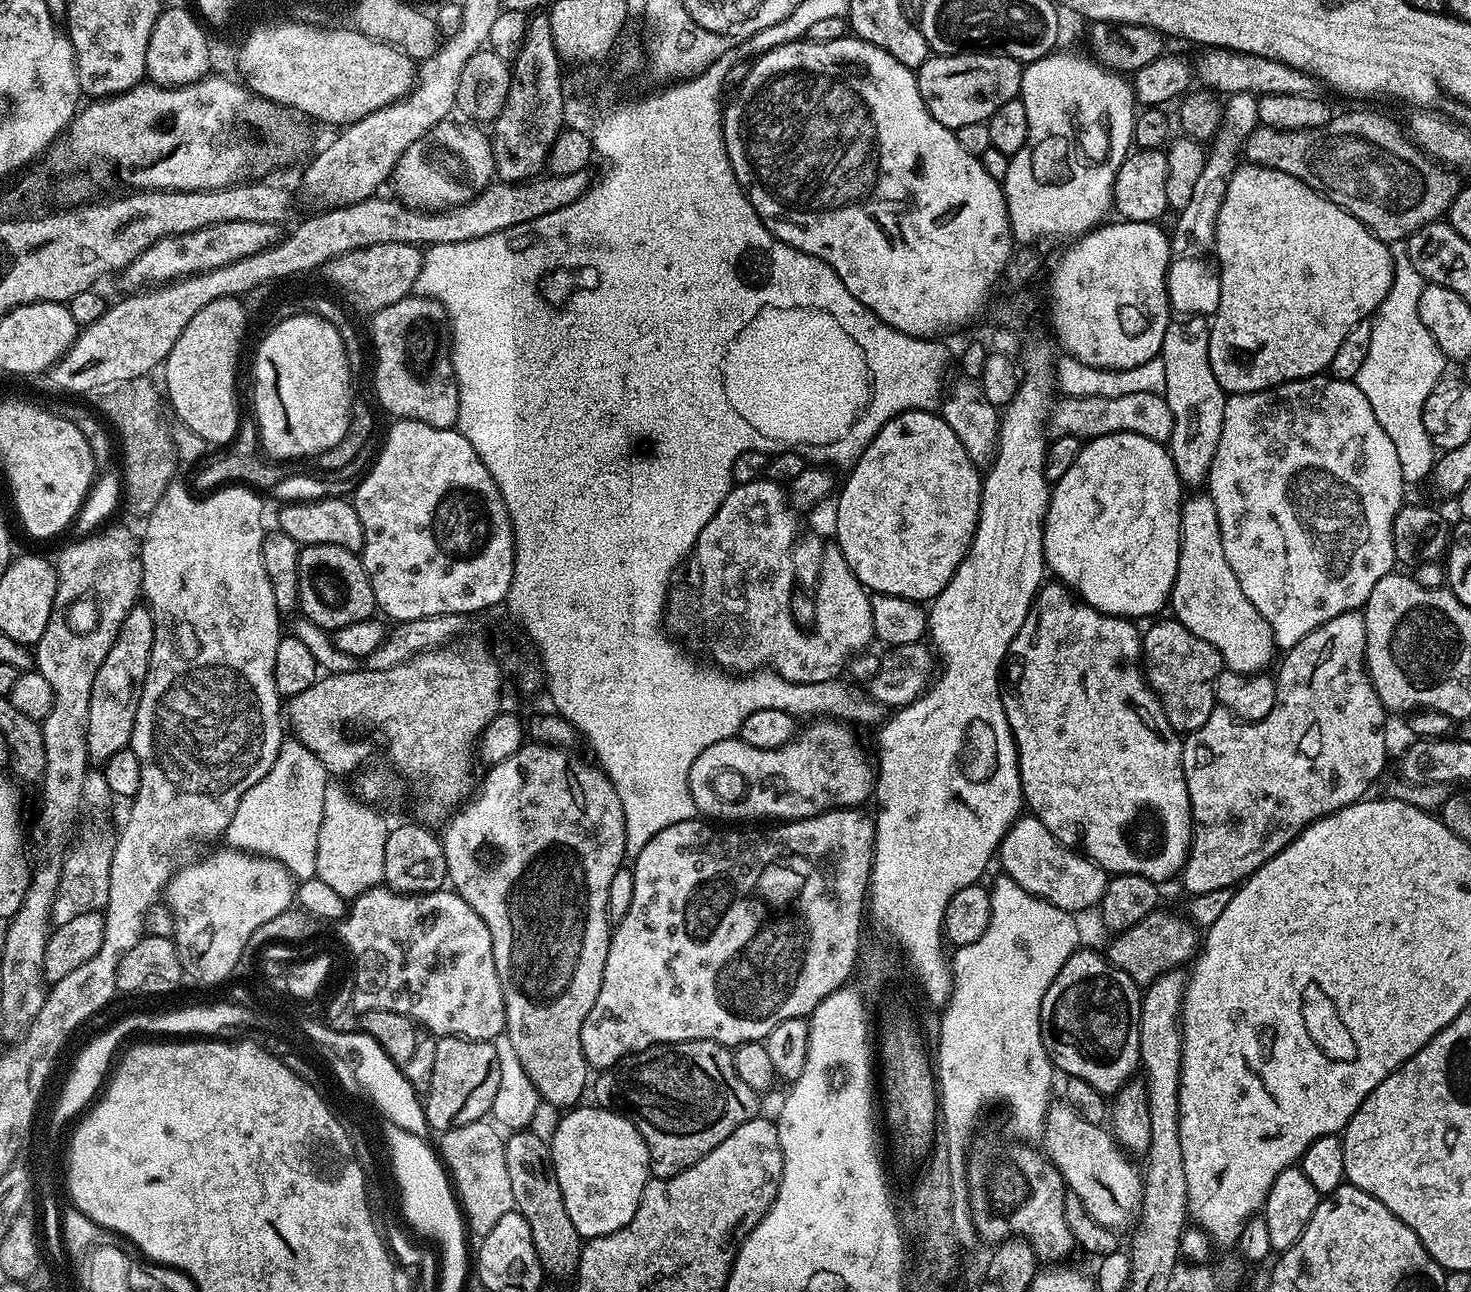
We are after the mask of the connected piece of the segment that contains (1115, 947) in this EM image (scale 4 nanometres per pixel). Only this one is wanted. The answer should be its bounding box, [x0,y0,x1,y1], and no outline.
[1106,911,1197,986]

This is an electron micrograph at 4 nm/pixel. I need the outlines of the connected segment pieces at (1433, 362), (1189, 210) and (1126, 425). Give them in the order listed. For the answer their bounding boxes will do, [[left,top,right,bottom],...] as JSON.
[[1354,243,1446,486],[1170,136,1238,259],[1050,393,1175,445]]

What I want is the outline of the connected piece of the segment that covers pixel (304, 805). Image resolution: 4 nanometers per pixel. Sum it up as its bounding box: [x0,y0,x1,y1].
[225,738,330,881]

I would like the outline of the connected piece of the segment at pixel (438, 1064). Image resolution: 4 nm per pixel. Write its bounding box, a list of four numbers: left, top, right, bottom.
[423,1036,498,1134]

